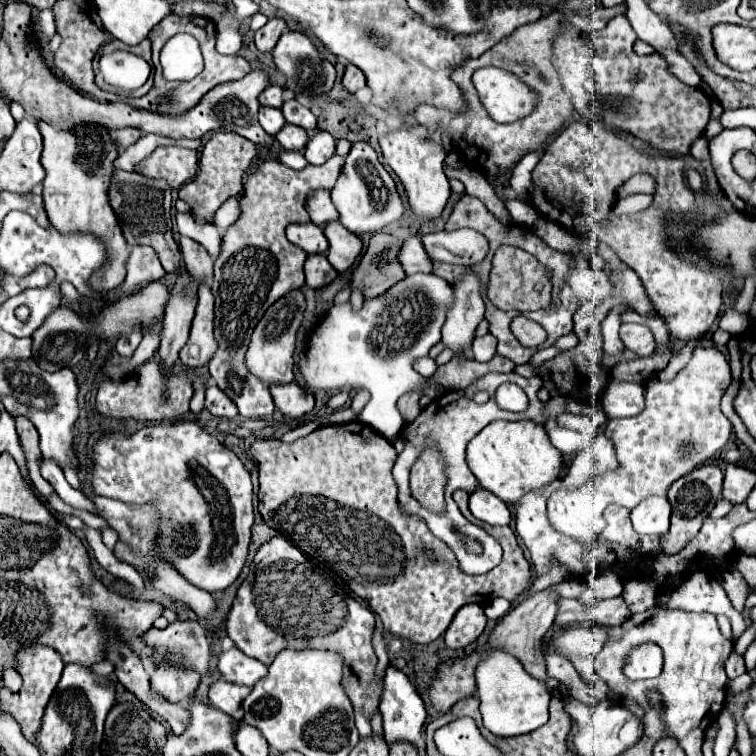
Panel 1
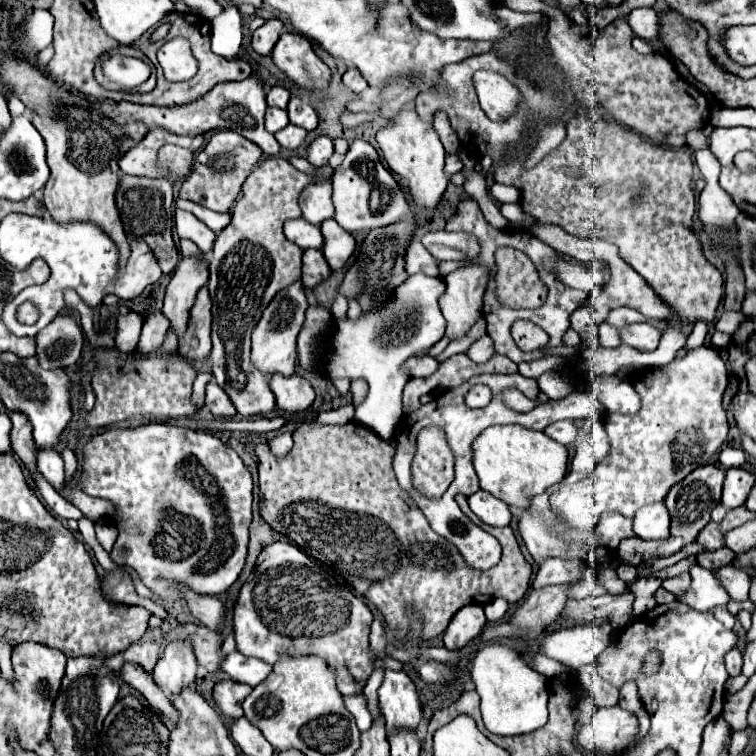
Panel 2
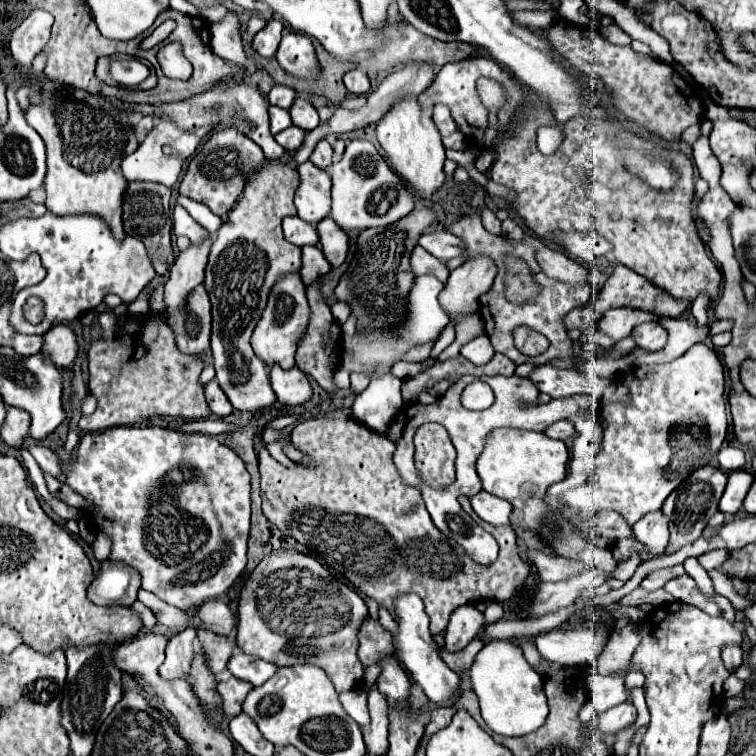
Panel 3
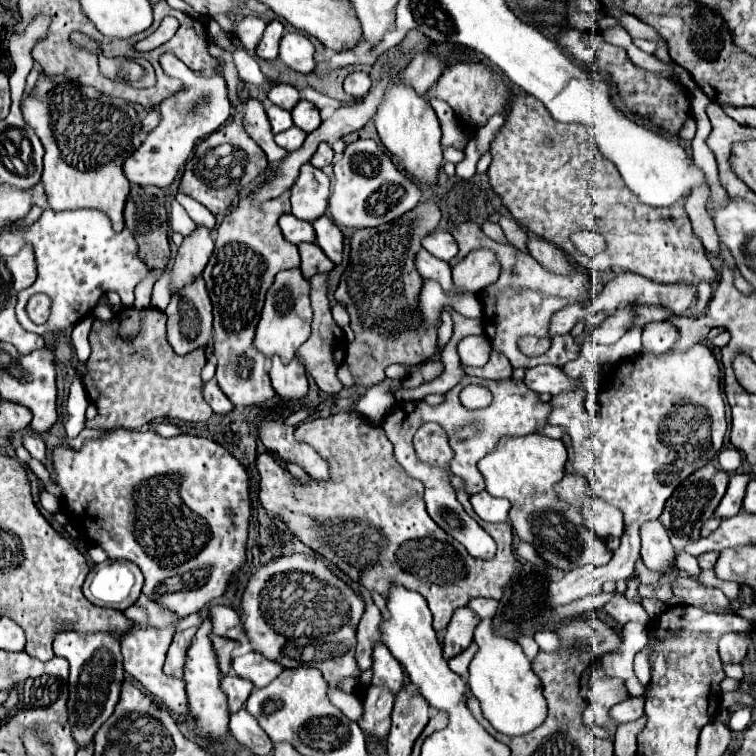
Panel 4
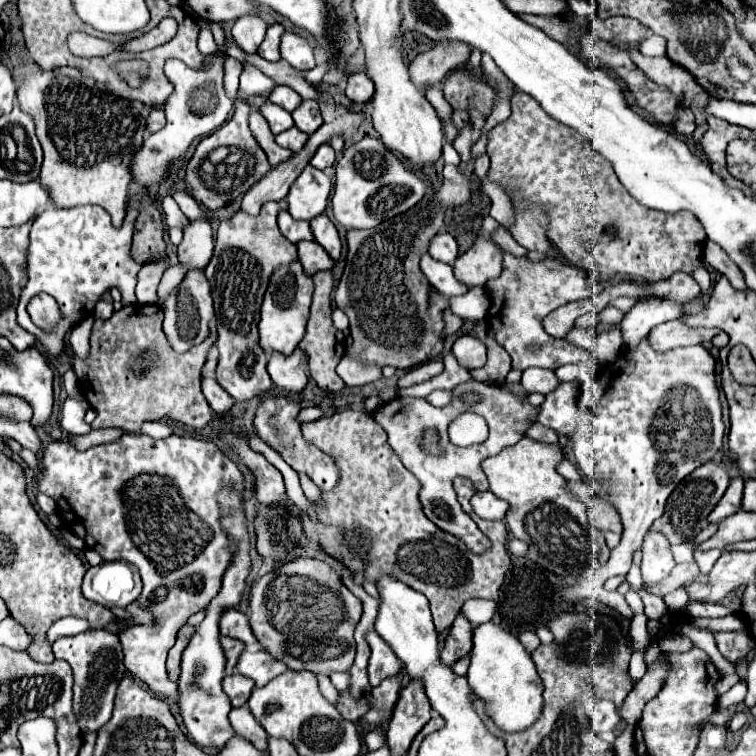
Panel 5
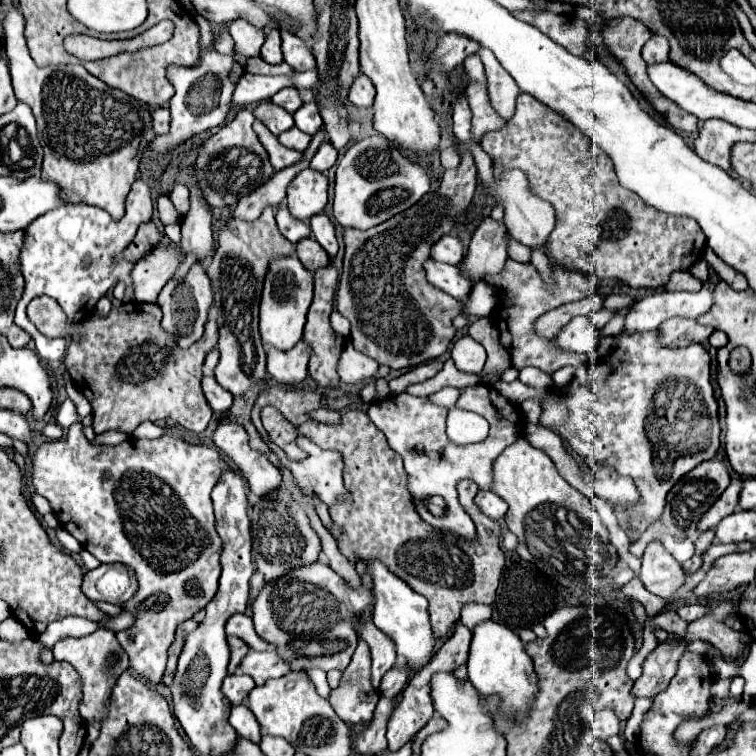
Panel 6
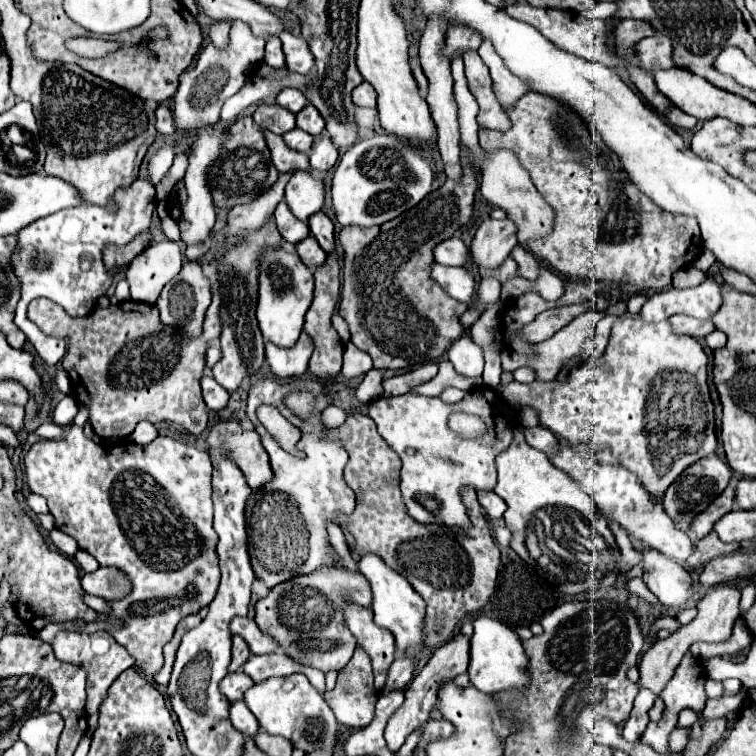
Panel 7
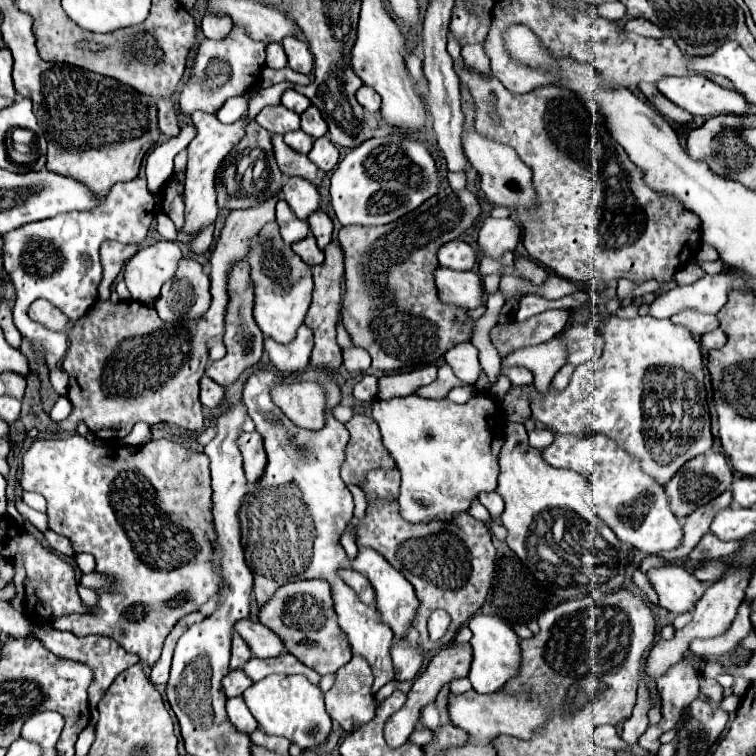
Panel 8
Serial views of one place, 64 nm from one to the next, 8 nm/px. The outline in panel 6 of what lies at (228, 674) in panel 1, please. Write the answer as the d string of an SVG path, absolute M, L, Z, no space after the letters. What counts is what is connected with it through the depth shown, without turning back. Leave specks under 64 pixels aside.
M250 650L240 664L240 670L244 674L252 676L254 682L260 686L270 678L280 678L280 676L288 674L292 668L288 662L280 660L276 650L266 650L266 652Z

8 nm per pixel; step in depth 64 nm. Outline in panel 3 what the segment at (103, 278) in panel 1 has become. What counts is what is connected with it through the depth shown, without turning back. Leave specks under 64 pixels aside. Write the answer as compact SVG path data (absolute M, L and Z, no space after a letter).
M44 80L42 100L38 104L30 104L24 112L26 122L42 136L46 144L46 164L48 164L48 172L44 178L44 188L48 194L46 208L58 216L82 214L82 212L96 214L104 218L110 224L112 234L118 240L122 240L124 238L122 196L124 196L124 188L128 186L128 180L124 180L120 172L120 162L138 148L134 128L128 124L130 108L128 104L114 98L102 98L90 92L84 92L84 94L86 96L82 96L80 90L76 92L74 88L68 88L66 84Z

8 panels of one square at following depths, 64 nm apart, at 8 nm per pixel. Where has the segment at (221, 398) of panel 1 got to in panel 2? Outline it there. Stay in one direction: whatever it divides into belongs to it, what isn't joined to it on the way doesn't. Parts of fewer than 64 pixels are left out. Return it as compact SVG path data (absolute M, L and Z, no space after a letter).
M212 380L206 386L206 406L214 414L214 418L232 418L236 414L234 404L226 396L226 392Z

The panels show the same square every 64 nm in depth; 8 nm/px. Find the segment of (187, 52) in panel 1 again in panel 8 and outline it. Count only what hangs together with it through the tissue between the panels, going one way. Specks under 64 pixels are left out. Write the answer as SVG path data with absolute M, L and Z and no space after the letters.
M234 26L224 40L208 40L208 38L202 40L196 56L196 78L184 86L180 94L180 110L186 116L190 116L194 110L216 114L228 98L252 90L258 84L260 72L264 68L266 58L264 50L266 50L264 42L248 38L244 30L240 30L238 26Z

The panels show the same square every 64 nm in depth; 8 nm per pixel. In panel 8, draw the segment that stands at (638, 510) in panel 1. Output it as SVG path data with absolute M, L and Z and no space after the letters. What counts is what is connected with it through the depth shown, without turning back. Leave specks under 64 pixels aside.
M664 564L660 568L648 570L646 574L658 592L660 606L674 614L692 612L696 600L700 600L706 590L706 584L694 576L680 576L680 566Z

